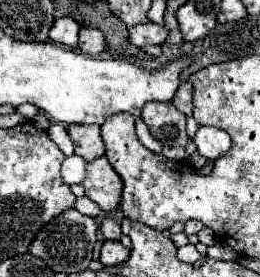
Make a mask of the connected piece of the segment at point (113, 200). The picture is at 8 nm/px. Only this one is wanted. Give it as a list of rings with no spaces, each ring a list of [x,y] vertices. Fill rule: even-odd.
[[[99,157],[87,167],[87,181],[83,183],[85,195],[95,201],[103,211],[113,211],[121,205],[123,181],[115,173],[107,157]]]

